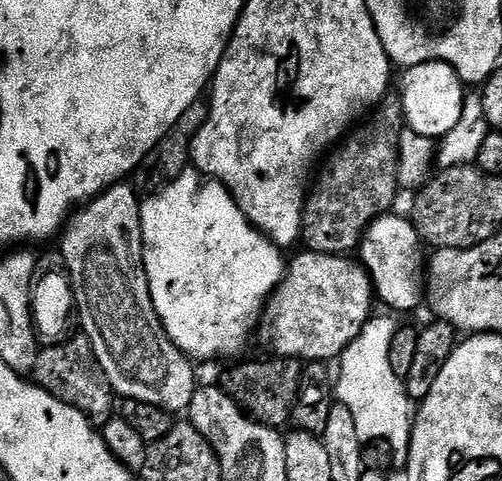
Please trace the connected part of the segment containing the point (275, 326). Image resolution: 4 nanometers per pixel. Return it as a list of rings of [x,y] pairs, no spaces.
[[[305,249],[299,251],[294,260],[289,260],[282,282],[264,304],[264,322],[260,331],[270,338],[275,356],[301,359],[306,363],[326,363],[330,359],[334,361],[349,349],[352,341],[362,332],[362,326],[372,318],[370,302],[373,304],[376,299],[374,284],[370,282],[370,274],[361,262],[354,260],[353,263],[350,257]]]

